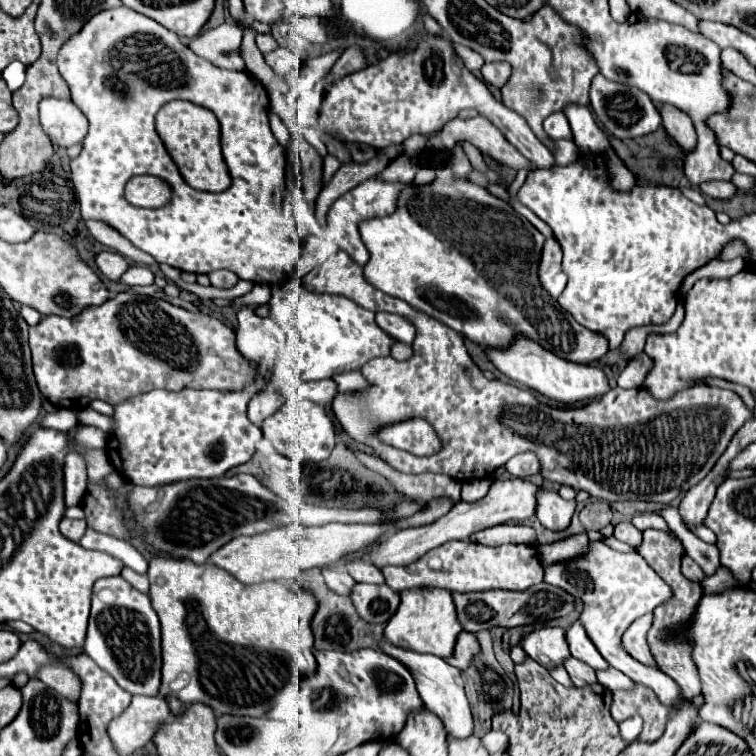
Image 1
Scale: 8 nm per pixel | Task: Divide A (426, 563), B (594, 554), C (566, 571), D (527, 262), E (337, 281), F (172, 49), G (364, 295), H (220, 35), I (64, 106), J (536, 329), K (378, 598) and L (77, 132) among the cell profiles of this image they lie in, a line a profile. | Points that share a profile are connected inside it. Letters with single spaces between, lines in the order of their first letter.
A
B C
D J
E G
F
H
I L
K

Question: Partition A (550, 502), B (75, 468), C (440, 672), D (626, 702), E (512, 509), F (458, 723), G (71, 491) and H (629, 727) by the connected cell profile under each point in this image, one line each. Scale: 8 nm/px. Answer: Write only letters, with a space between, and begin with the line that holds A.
A
B G
C F
D
E
H

